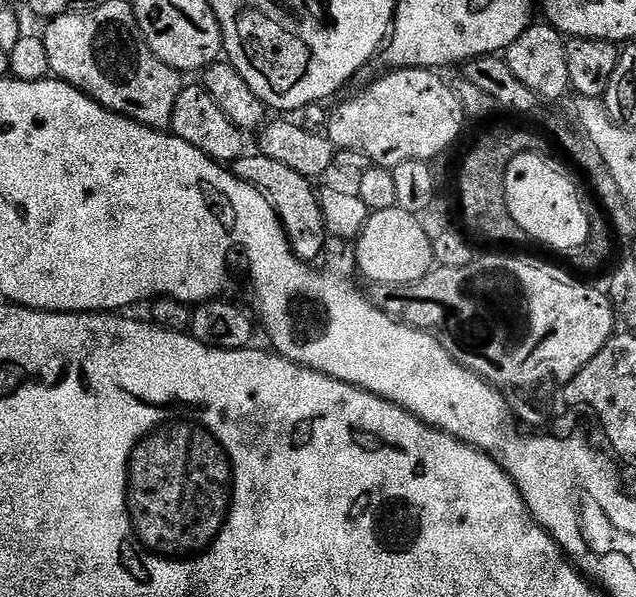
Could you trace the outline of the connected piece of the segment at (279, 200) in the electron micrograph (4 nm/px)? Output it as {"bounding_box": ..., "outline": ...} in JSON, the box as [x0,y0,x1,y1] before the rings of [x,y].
{"bounding_box":[232,152,328,264],"outline":[[[250,152],[238,158],[232,164],[232,173],[249,186],[255,186],[270,201],[282,221],[288,244],[300,261],[314,264],[323,257],[328,235],[322,209],[318,203],[320,194],[317,189],[314,191],[315,183],[311,179],[305,178],[277,160],[269,159],[261,152]]]}

